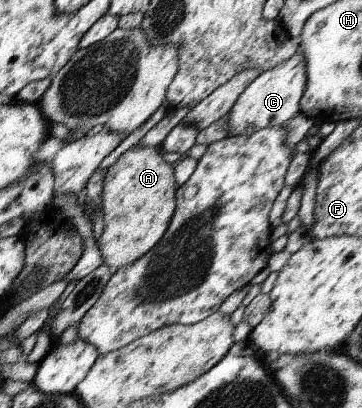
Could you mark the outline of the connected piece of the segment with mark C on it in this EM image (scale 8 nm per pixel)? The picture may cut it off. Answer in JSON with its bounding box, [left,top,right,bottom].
[227,46,307,136]

